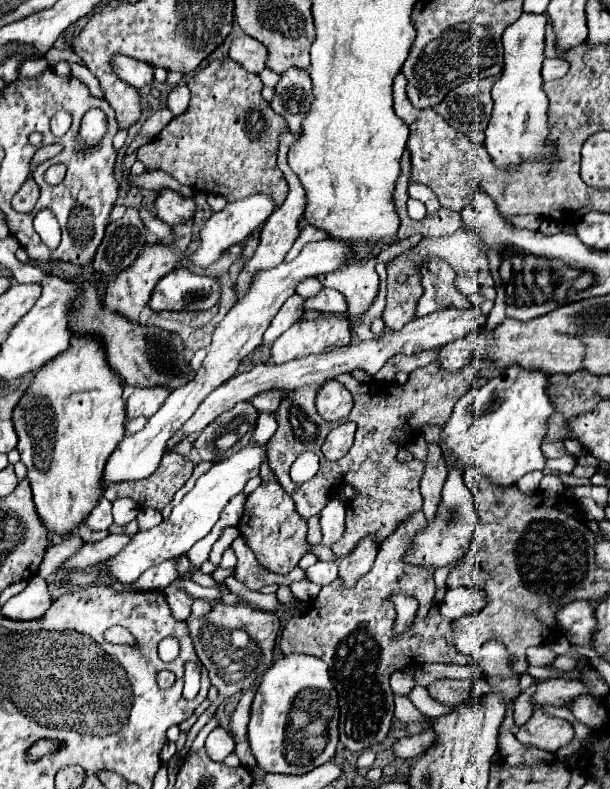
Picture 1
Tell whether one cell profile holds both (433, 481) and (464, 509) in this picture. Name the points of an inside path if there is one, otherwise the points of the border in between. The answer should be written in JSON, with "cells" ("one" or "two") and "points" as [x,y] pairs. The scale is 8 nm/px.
{"cells":"two","points":[[427,521],[432,521],[437,512],[449,466]]}

